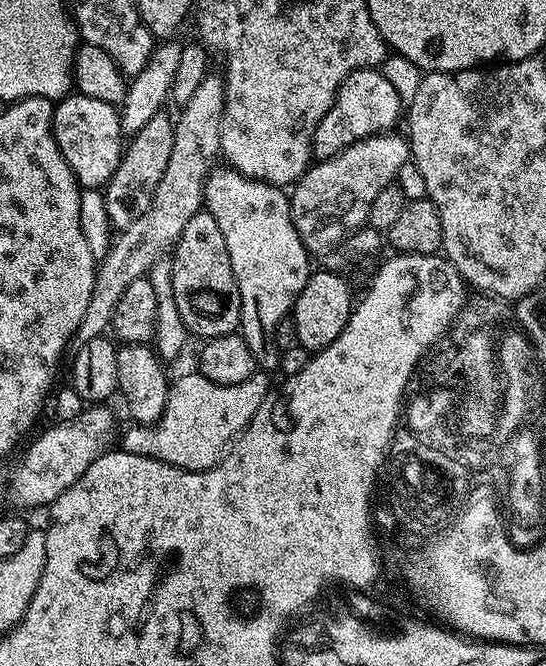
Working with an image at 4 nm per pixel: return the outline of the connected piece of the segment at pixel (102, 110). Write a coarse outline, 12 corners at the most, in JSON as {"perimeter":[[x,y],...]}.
{"perimeter":[[69,94],[53,107],[58,150],[103,189],[126,147],[117,105]]}

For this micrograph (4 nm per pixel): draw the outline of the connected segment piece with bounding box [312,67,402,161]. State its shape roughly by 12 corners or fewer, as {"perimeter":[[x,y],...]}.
{"perimeter":[[379,67],[342,82],[312,139],[329,160],[393,131],[402,105]]}

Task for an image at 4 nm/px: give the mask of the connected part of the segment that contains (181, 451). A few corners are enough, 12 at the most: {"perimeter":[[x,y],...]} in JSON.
{"perimeter":[[263,371],[222,386],[171,381],[123,451],[205,472],[268,396]]}

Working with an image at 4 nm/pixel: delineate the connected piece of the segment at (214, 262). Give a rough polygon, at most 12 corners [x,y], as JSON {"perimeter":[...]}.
{"perimeter":[[194,214],[170,253],[174,306],[193,337],[240,327],[222,229]]}

